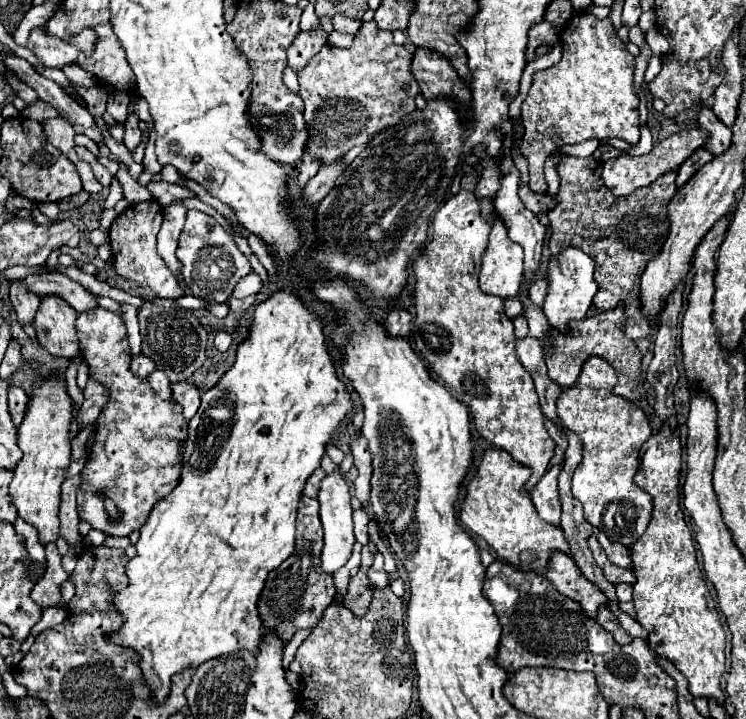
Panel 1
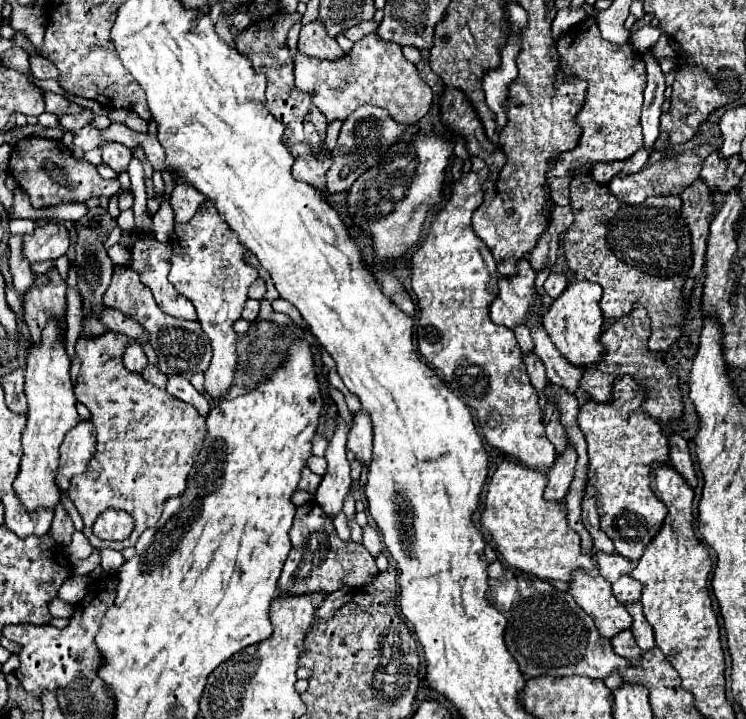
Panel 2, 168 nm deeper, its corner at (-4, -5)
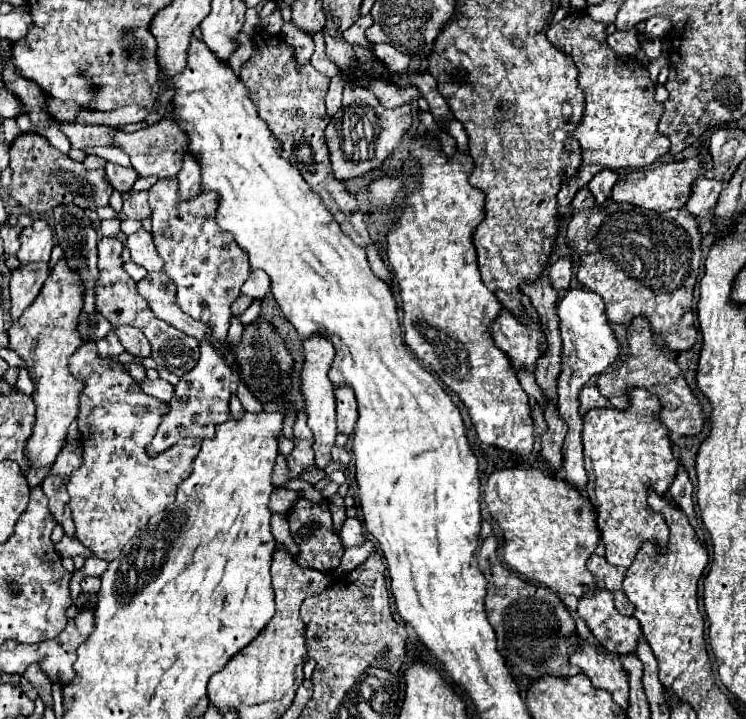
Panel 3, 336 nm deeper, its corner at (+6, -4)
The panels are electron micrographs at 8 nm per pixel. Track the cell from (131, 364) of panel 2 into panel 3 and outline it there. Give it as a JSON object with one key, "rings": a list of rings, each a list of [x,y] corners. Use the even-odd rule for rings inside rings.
{"rings":[[[112,332],[108,334],[108,338],[96,342],[96,346],[100,346],[100,354],[102,354],[104,358],[116,358],[116,356],[120,356],[120,354],[124,352],[124,348],[120,346],[118,338],[116,338]]]}

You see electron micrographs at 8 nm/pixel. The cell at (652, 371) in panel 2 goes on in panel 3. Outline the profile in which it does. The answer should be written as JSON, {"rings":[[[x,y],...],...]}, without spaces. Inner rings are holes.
{"rings":[[[638,316],[632,320],[630,332],[626,336],[626,356],[622,360],[622,364],[610,366],[606,372],[596,376],[596,386],[600,390],[602,396],[610,398],[610,406],[614,408],[626,408],[626,388],[630,386],[640,386],[640,388],[648,388],[652,394],[656,394],[660,398],[660,412],[658,412],[658,420],[674,434],[678,436],[694,436],[702,430],[704,424],[704,416],[702,416],[702,408],[698,404],[698,400],[694,398],[692,390],[686,386],[686,380],[682,378],[680,368],[676,366],[674,360],[670,360],[654,342],[654,336],[650,332],[648,320]]]}

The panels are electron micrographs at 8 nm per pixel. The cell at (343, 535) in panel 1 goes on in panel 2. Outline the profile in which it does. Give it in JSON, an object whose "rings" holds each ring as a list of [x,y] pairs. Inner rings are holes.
{"rings":[[[338,415],[336,419],[334,435],[328,443],[328,449],[324,453],[324,459],[328,461],[326,475],[322,477],[322,483],[316,493],[316,503],[330,515],[336,517],[338,511],[342,511],[344,497],[350,491],[350,465],[346,459],[346,435],[348,435],[348,423]]]}

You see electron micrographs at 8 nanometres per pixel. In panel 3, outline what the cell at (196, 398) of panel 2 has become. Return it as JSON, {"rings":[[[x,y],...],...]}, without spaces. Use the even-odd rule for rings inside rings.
{"rings":[[[158,378],[158,380],[144,380],[140,386],[142,386],[142,390],[146,394],[150,394],[150,396],[162,400],[162,402],[170,402],[174,398],[174,386],[170,382],[166,382],[166,380],[162,380],[162,378]]]}

